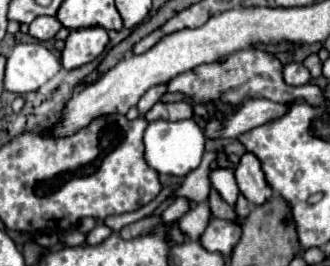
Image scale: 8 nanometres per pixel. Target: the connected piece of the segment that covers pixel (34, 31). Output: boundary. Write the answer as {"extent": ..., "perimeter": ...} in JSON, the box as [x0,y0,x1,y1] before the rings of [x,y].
{"extent":[30,16,62,40],"perimeter":[[[38,16],[30,24],[30,36],[34,36],[36,40],[52,40],[60,28],[62,24],[54,16]]]}

